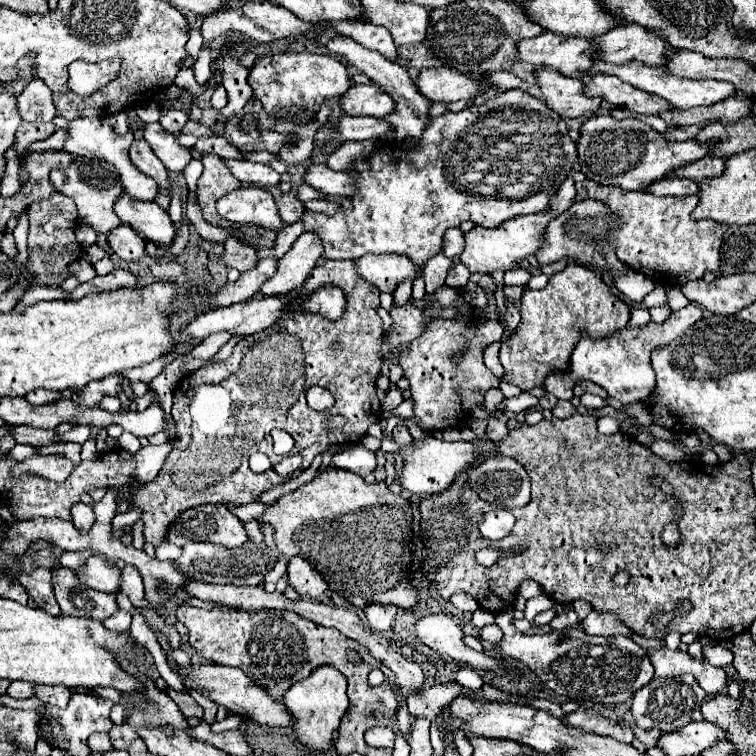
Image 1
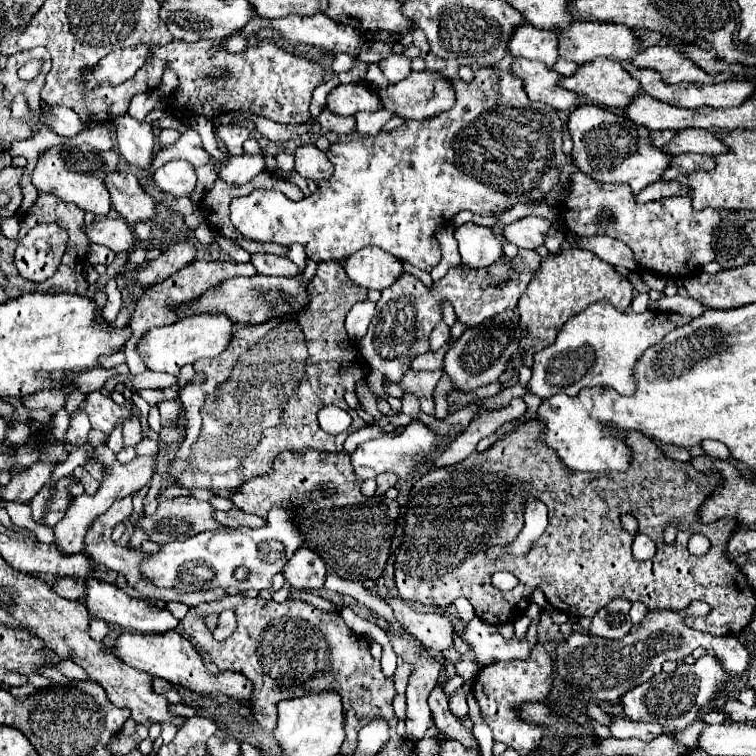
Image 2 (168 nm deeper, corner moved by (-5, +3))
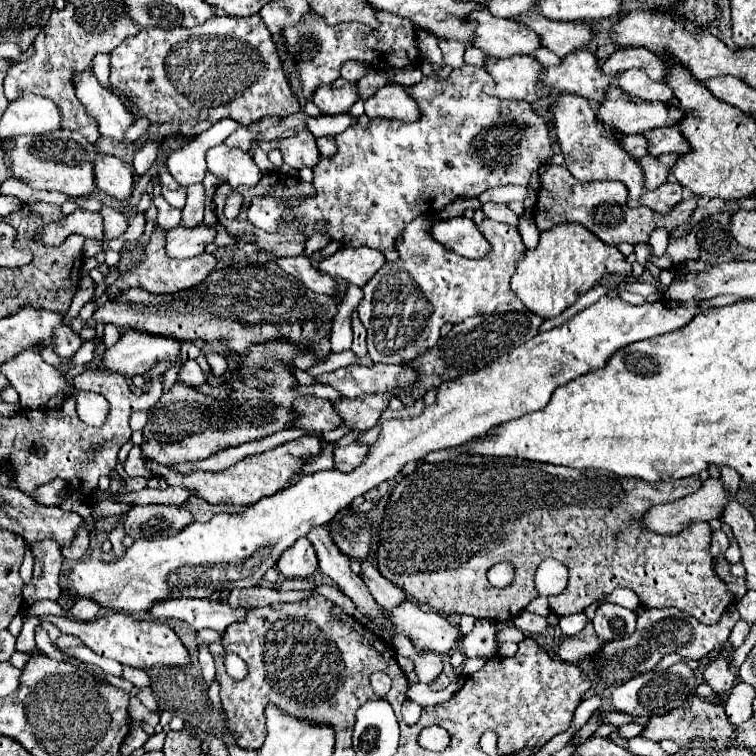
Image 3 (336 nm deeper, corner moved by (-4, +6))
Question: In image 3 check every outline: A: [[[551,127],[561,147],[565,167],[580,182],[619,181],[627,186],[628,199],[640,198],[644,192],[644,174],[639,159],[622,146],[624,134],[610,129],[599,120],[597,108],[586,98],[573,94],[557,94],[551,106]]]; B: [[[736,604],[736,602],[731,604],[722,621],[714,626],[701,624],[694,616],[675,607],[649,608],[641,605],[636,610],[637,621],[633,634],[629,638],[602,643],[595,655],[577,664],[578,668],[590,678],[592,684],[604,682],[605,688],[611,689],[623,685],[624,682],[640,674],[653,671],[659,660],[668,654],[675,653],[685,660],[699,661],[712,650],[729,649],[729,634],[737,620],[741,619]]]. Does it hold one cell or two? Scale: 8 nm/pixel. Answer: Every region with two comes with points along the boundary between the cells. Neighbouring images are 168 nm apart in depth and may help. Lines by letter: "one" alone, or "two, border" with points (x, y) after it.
A: one
B: one

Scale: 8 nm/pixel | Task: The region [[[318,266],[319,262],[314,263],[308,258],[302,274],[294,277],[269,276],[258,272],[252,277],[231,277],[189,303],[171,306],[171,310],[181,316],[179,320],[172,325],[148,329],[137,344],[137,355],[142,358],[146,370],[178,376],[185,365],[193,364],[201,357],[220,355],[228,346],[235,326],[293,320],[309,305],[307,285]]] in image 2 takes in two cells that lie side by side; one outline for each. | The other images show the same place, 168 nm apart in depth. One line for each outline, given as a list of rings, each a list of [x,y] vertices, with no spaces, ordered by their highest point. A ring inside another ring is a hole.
[[[308,258],[302,274],[294,277],[269,276],[258,272],[252,277],[231,277],[208,289],[208,292],[201,297],[193,298],[193,301],[189,303],[171,306],[171,310],[179,313],[180,316],[224,314],[232,320],[235,326],[260,325],[271,320],[293,320],[309,305],[307,285],[314,277],[314,271],[318,266],[319,262],[314,263]]]
[[[224,314],[181,316],[172,325],[148,329],[137,344],[137,355],[142,358],[146,370],[178,376],[185,365],[193,364],[201,357],[220,355],[228,346],[233,329],[234,323]]]

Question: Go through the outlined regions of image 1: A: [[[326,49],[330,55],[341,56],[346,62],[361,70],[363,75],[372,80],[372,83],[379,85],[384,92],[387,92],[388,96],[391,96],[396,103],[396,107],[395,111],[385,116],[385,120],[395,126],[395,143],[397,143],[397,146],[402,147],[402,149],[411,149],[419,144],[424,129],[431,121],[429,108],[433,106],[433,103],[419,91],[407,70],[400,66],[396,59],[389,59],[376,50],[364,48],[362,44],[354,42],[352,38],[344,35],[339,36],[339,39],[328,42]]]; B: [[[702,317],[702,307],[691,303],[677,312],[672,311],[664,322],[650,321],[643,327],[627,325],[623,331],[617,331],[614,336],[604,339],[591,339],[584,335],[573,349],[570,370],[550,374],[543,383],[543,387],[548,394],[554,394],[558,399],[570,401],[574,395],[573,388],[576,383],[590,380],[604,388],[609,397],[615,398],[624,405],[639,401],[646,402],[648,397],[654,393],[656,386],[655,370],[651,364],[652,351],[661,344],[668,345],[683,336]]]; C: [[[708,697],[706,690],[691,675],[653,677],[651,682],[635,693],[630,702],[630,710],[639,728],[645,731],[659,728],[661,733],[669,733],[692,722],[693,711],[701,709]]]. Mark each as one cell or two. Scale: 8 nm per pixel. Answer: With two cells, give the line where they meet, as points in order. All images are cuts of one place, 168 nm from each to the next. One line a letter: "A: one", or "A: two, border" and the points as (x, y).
A: one
B: one
C: one

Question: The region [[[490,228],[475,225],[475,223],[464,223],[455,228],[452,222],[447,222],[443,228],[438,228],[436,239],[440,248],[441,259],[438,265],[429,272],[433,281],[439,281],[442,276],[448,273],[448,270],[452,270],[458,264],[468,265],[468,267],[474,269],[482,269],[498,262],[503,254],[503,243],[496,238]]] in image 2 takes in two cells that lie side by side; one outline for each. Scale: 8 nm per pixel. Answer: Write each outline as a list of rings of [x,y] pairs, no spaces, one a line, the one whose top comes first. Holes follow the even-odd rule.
[[[447,222],[443,228],[438,228],[436,233],[436,239],[441,252],[441,259],[430,271],[433,281],[439,281],[442,276],[448,273],[448,270],[452,270],[458,264],[461,264],[461,255],[459,252],[459,245],[454,238],[455,226],[452,222]]]
[[[464,223],[455,228],[454,238],[459,245],[461,264],[482,269],[499,261],[503,243],[490,228],[475,223]]]

